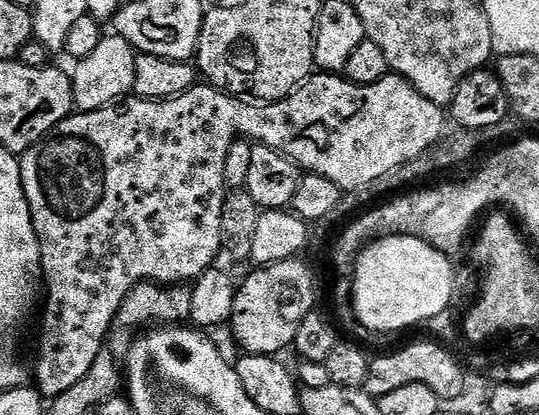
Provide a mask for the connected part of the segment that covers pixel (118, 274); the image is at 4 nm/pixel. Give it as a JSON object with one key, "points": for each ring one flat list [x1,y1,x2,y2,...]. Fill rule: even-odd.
{"points":[[315,74,312,75,310,80,305,81,304,84,299,85,290,96,285,97,283,100,273,100,270,102,248,102,246,99,230,95,225,92,220,92,218,88,210,86,196,86,189,89,188,92,183,92,179,96,174,96,172,100,143,100,137,95,130,95,116,103,110,104,107,108,102,108,96,112,80,112,76,111,74,114,67,117,57,125,49,135,44,136,38,144,31,147,28,152,22,153,19,160,19,169,21,170,21,178,23,179,23,189,25,190,25,198,29,202,29,210,31,211,31,221,35,227,35,233,39,239,39,245,41,246,41,262,43,263,43,283,45,285,45,303,43,308,43,325,39,328,39,353,35,356,35,372,33,368,33,381,34,387,38,389,44,397,54,398,65,394,65,390,69,390,69,386,73,386,77,382,81,382,81,378,85,378,85,374,89,374,89,366,93,366,93,362,97,362,97,354,107,343,107,332,111,328,113,318,117,314,117,310,121,306,121,302,125,302,125,298,131,290,133,290,135,284,145,283,151,281,155,285,186,285,188,282,194,282,199,279,202,272,207,271,216,263,215,260,218,256,221,256,221,249,223,246,223,239,221,238,221,211,213,210,213,212,203,212,203,207,211,200,211,179,222,177,223,167,225,166,225,154,229,154,229,146,233,146,236,140,240,138,246,138,251,142,258,142,269,146,273,150,277,150,281,154,285,154,293,163,298,164,300,169,304,173,312,172,317,174,321,178,329,178,329,182,333,182,336,186,343,189,344,192,352,192,357,190,357,186,365,186,365,182,374,182,376,178,381,178,381,174,389,174,389,170,397,170,405,162,409,162,413,158,417,158,417,154,421,154,424,150,429,150,429,146,433,146,444,135,445,129,443,129,443,116,445,120,445,112,442,107,433,102,429,102,429,98,425,98,417,91,413,85,404,80,403,77,394,74,389,74,385,78,381,78,381,82,373,82,372,84,354,84,349,82,342,75,339,74]]}

